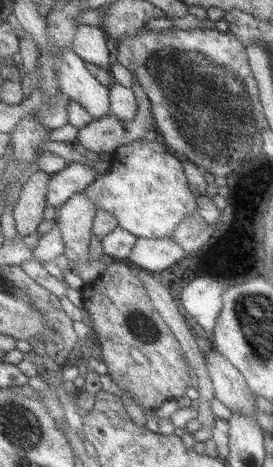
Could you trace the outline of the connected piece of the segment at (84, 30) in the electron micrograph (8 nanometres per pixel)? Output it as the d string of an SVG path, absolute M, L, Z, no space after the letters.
M80 24L73 33L71 45L74 51L86 62L110 70L108 35L99 25Z

